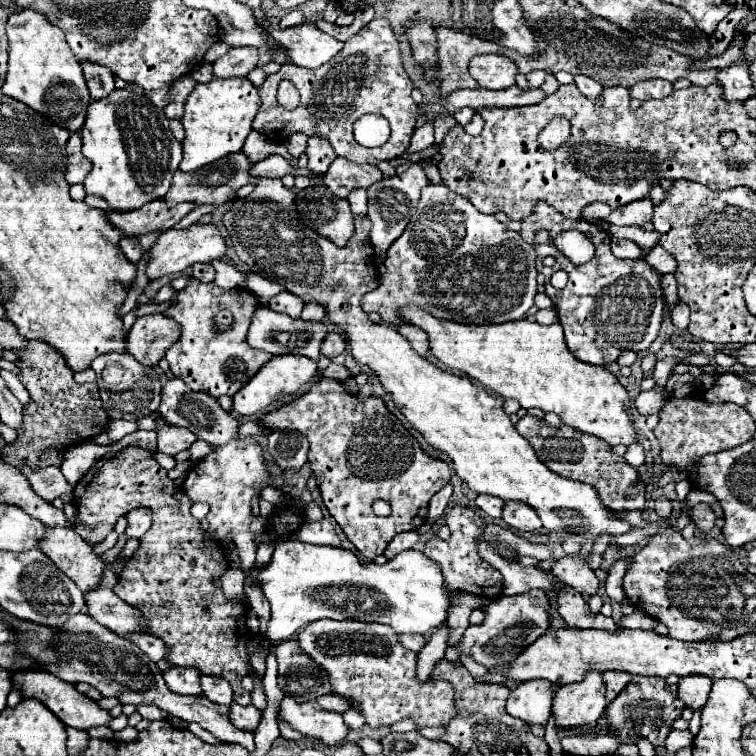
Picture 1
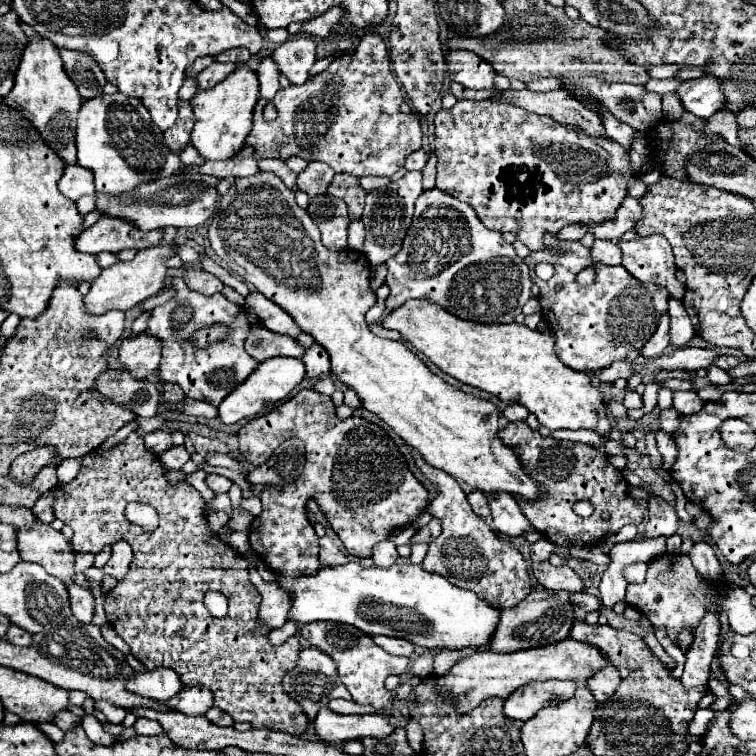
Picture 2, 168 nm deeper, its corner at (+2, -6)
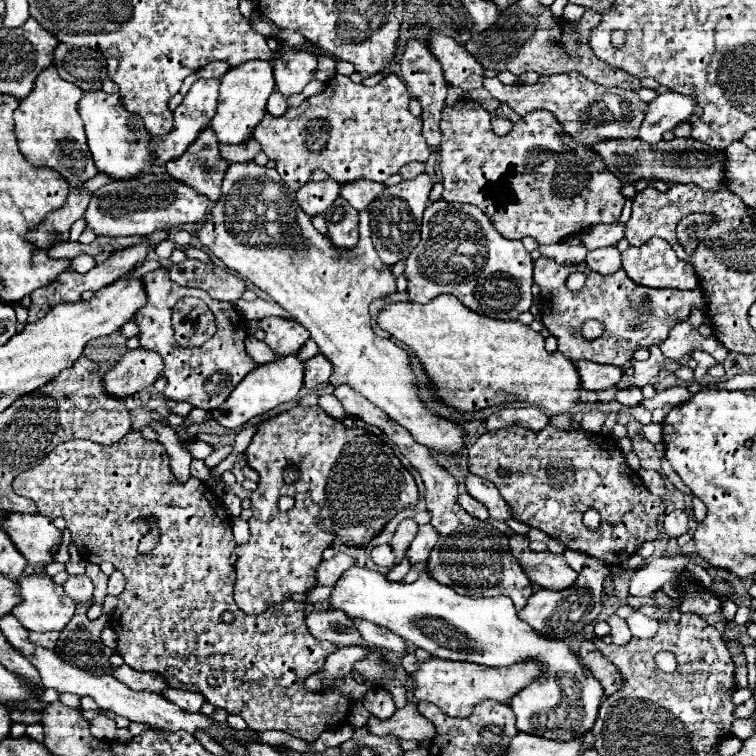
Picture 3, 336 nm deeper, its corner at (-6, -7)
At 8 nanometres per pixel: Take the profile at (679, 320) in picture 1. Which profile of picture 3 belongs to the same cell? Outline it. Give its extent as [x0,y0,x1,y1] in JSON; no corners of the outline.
[659,321,729,363]

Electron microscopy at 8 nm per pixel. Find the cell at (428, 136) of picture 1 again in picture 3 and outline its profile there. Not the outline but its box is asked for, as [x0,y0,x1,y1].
[399,161,425,179]

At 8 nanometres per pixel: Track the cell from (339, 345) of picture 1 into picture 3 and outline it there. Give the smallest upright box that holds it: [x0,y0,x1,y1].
[305,355,333,389]

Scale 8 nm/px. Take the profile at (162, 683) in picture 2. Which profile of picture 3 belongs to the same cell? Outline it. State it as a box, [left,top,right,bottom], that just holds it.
[115,665,169,693]

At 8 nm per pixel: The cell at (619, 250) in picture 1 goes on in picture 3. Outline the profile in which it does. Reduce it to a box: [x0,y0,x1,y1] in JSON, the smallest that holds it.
[585,247,621,275]

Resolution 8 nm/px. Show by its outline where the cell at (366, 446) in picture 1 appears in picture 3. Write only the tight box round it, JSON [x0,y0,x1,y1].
[235,405,419,615]

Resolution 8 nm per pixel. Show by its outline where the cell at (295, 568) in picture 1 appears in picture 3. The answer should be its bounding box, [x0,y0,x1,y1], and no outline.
[329,567,603,741]

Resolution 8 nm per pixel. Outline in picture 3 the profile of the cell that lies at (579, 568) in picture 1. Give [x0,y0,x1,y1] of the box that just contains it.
[511,535,577,591]

